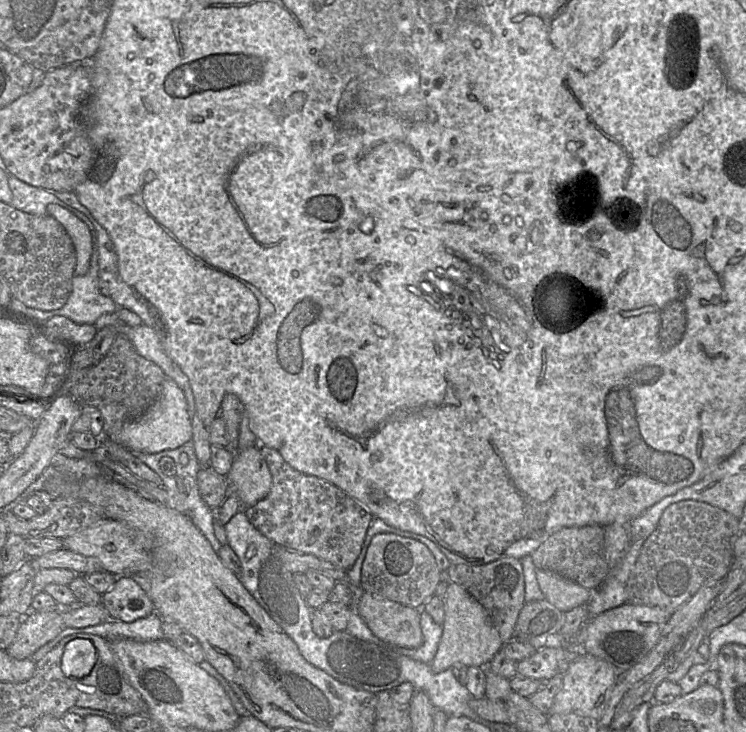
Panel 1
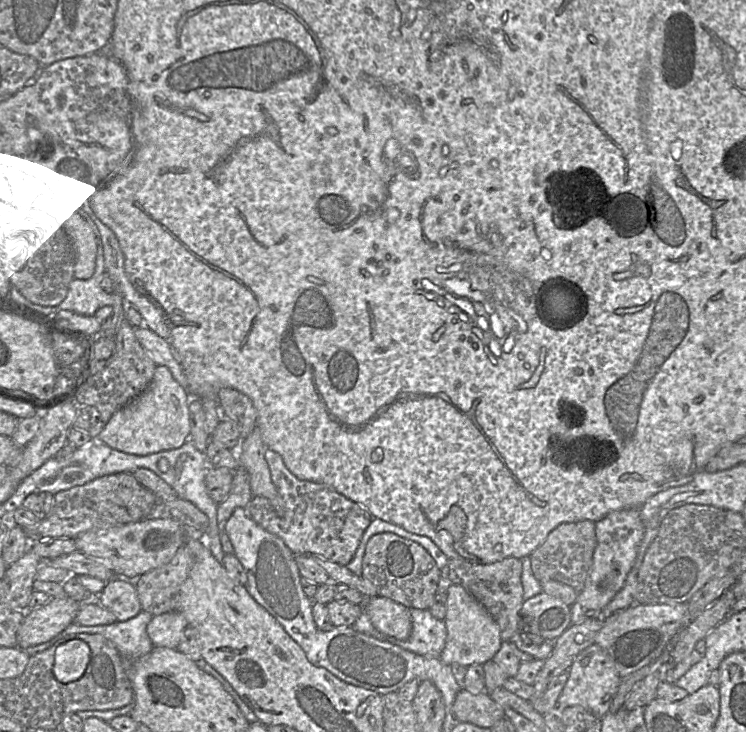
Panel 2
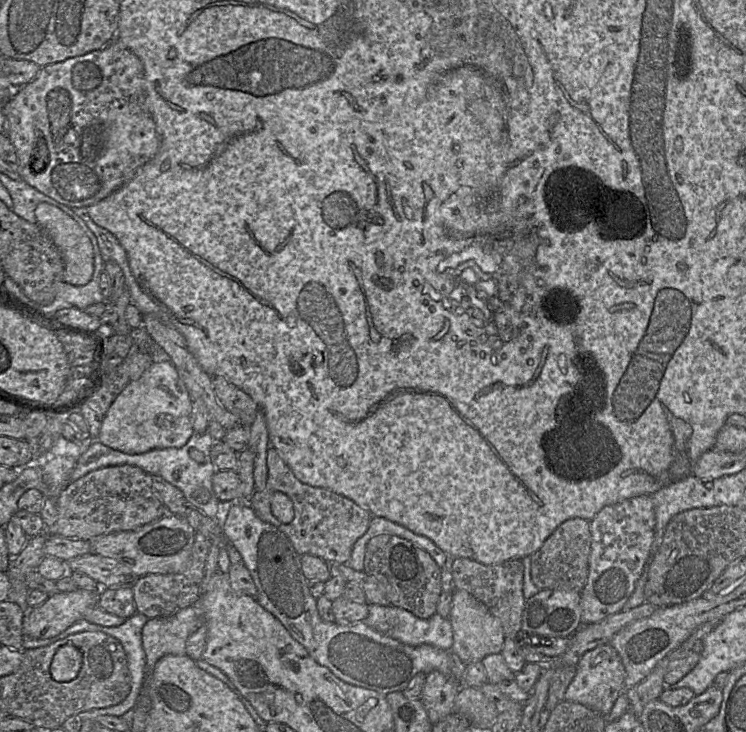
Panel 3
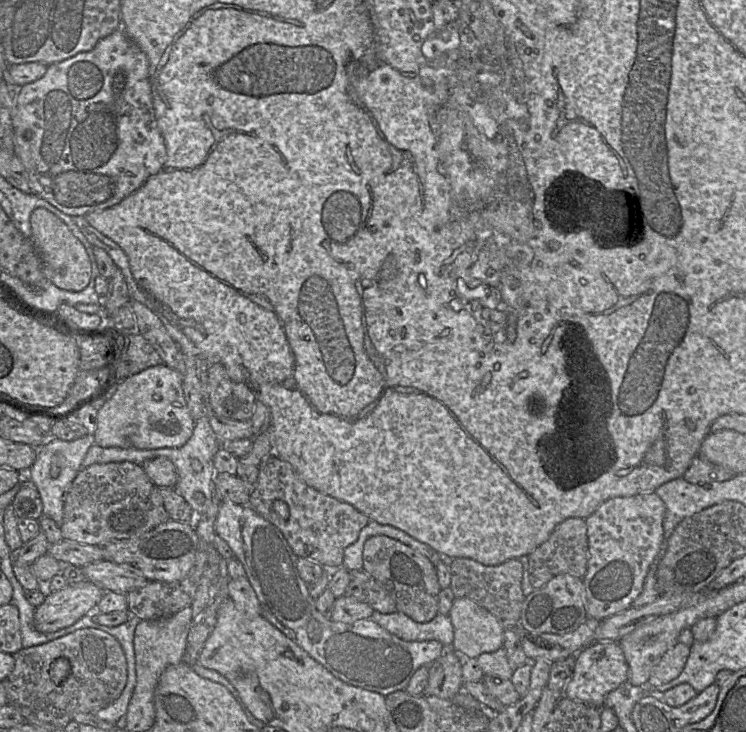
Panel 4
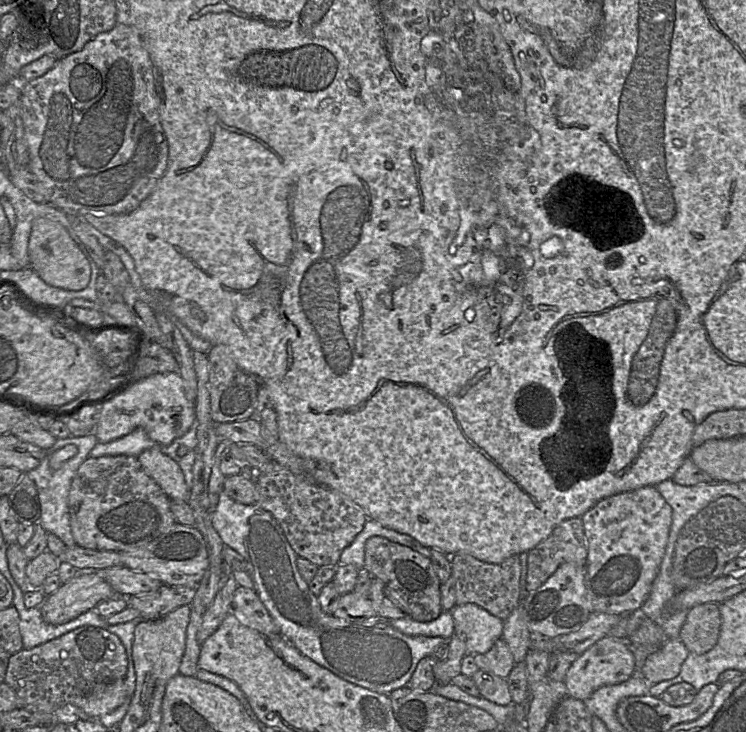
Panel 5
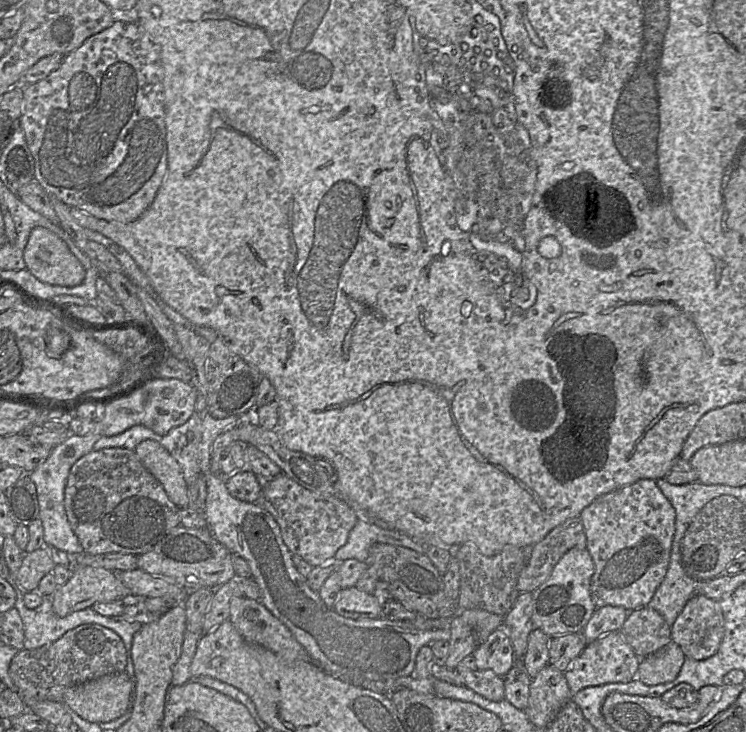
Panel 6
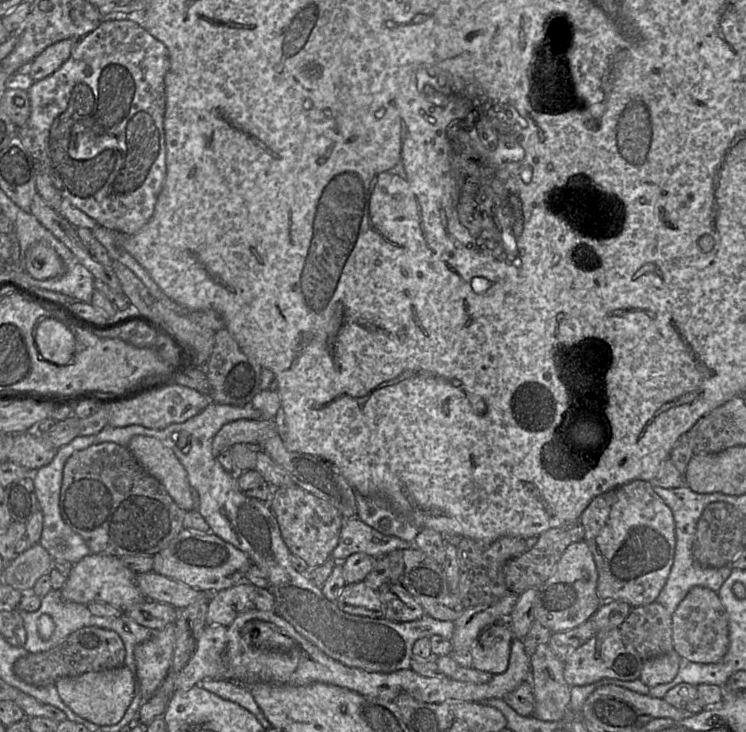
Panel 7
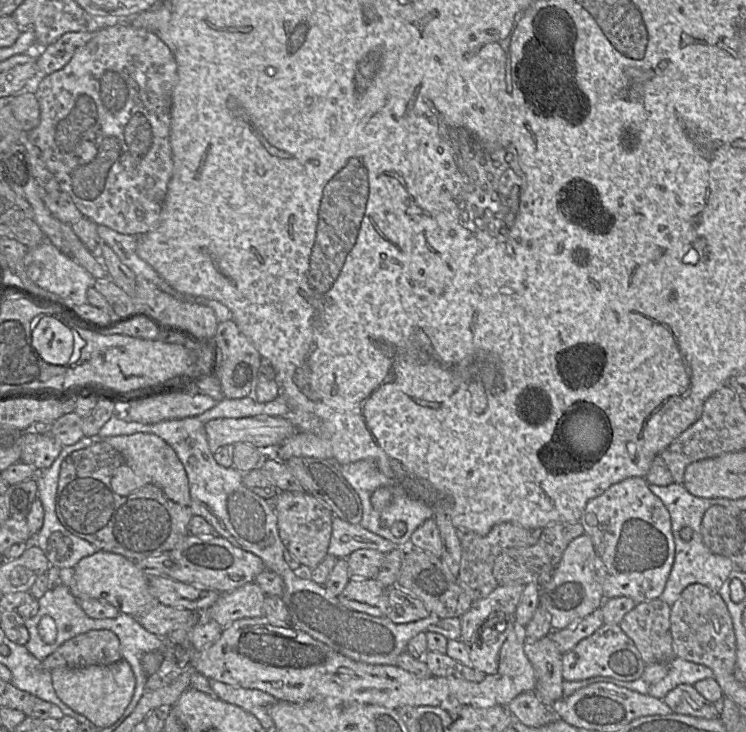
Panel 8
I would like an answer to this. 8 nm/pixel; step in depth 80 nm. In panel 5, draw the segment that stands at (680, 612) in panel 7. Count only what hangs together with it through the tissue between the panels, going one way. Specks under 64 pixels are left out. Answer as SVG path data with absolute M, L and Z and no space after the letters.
M700 604L687 611L678 639L689 652L697 655L705 654L717 644L720 627L719 604Z

